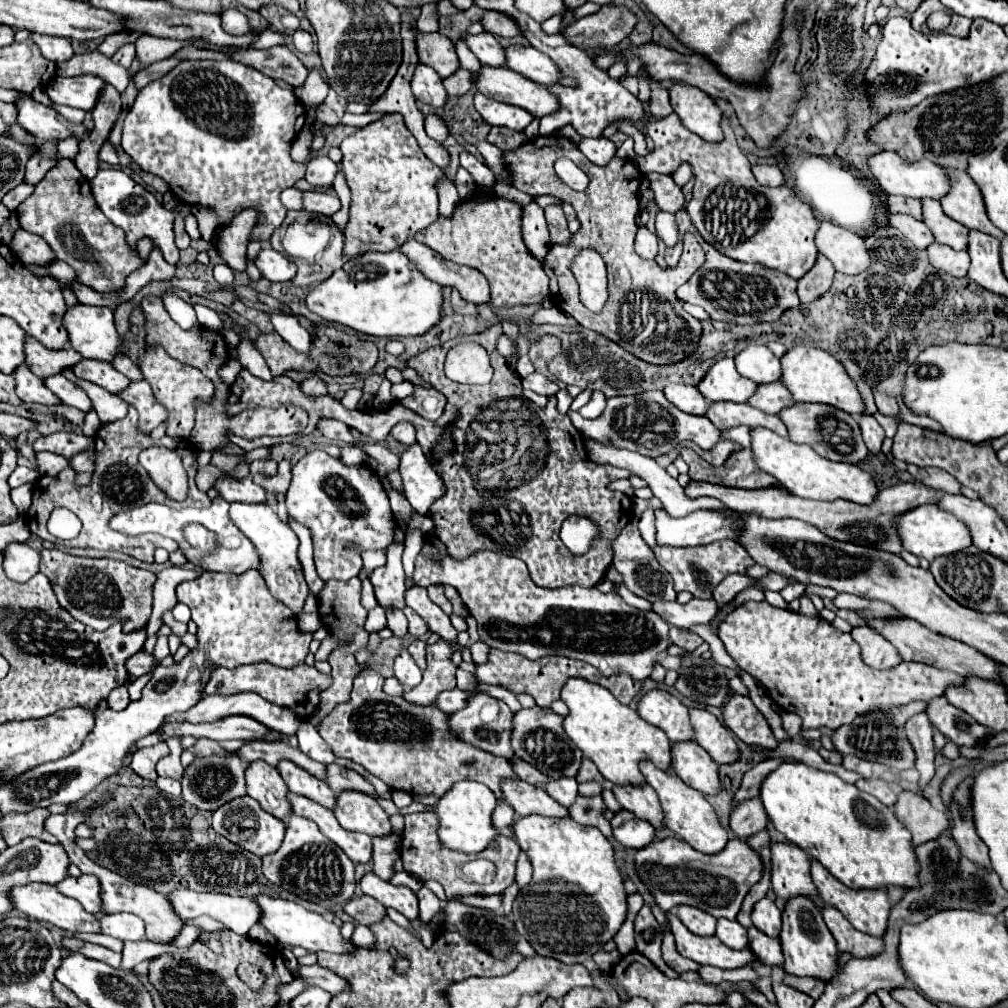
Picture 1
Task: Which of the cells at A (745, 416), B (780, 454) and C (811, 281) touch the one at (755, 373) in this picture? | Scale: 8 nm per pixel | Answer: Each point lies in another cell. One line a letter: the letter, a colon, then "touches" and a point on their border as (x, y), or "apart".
A: apart
B: apart
C: apart

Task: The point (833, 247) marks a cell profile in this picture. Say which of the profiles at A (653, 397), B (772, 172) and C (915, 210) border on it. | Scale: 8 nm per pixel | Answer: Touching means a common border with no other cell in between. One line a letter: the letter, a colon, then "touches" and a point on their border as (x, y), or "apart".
A: apart
B: apart
C: apart

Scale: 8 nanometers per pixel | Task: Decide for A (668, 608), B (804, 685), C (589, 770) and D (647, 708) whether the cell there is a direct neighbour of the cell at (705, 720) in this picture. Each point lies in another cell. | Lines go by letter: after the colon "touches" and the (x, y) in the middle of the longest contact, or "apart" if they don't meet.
A: apart
B: apart
C: apart
D: touches (690, 724)

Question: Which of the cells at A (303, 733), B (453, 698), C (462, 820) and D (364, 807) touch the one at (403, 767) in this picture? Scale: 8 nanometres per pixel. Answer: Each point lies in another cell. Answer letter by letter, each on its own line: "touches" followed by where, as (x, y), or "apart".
A: touches (326, 742)
B: touches (441, 709)
C: touches (471, 780)
D: apart

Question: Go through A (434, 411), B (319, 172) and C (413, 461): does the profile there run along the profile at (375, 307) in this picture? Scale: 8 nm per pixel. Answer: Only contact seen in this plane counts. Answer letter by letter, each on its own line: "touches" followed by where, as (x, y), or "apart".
A: apart
B: apart
C: apart

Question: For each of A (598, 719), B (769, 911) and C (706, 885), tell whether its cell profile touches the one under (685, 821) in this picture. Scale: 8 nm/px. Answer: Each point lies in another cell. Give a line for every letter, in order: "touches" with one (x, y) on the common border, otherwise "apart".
A: touches (653, 764)
B: apart
C: touches (700, 850)

